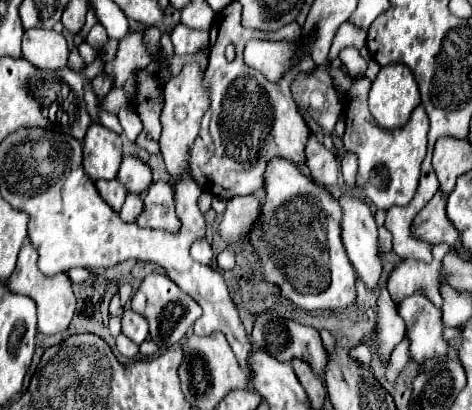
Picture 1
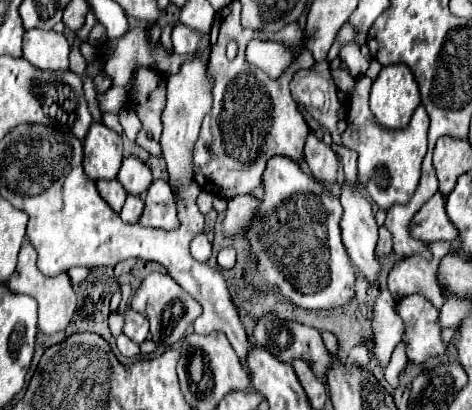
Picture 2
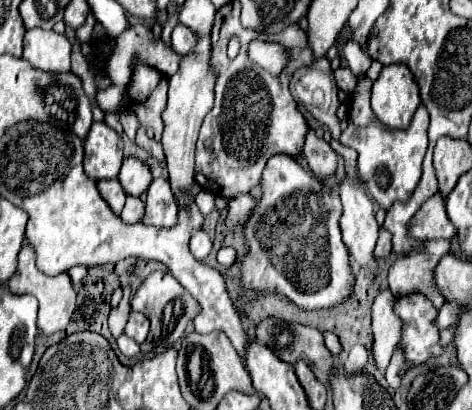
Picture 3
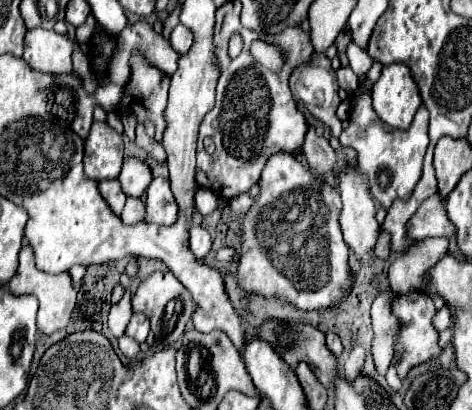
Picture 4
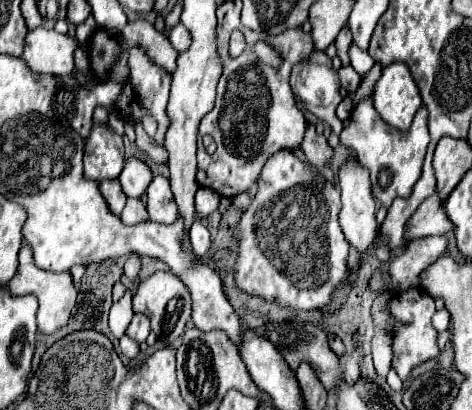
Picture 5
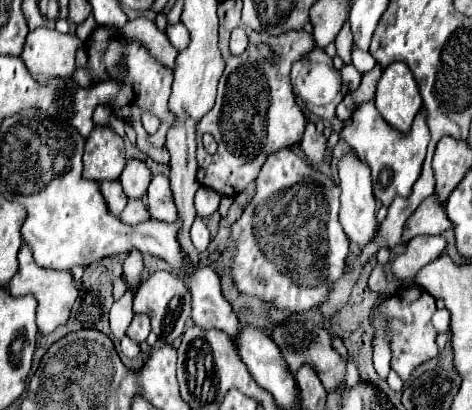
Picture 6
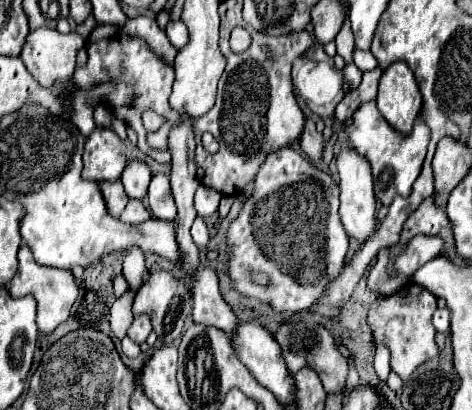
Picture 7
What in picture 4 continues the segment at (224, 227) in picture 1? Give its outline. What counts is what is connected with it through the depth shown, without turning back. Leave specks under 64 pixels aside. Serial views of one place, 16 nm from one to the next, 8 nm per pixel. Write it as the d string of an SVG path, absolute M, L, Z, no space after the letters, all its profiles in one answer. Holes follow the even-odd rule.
M238 194L236 198L230 200L230 208L232 208L232 212L234 212L240 220L242 220L242 216L244 216L244 212L248 212L250 206L252 206L250 194Z

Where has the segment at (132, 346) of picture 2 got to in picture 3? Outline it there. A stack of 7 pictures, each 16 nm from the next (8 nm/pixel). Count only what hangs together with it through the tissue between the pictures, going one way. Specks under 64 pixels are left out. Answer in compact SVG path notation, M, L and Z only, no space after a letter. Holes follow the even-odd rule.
M120 336L120 338L118 338L118 348L120 348L120 352L122 352L124 356L128 356L128 358L134 358L134 356L140 354L140 346L138 346L132 338L128 338L128 336Z

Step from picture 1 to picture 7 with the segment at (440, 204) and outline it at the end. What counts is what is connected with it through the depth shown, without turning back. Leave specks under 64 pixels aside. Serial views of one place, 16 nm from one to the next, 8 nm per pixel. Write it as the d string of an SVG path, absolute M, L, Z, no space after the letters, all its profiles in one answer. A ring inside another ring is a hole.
M430 196L420 204L420 208L416 208L416 212L412 212L412 216L408 216L402 228L400 244L408 244L418 234L438 234L444 226L450 226L446 210L438 208L434 204L434 196Z

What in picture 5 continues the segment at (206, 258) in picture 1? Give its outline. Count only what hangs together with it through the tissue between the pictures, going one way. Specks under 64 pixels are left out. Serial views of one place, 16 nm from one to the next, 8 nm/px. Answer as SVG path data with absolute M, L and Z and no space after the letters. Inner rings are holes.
M196 220L190 228L190 240L192 240L192 246L194 246L194 252L198 256L204 256L210 248L210 232L206 230L204 222L202 220Z

